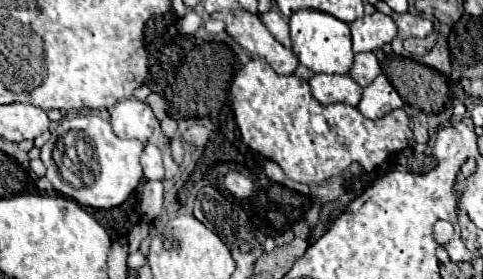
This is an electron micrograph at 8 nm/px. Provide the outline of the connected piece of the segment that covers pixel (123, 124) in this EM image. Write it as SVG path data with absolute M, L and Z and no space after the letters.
M123 99L109 109L111 125L117 137L133 137L139 141L149 141L159 121L155 119L151 107L139 99Z

